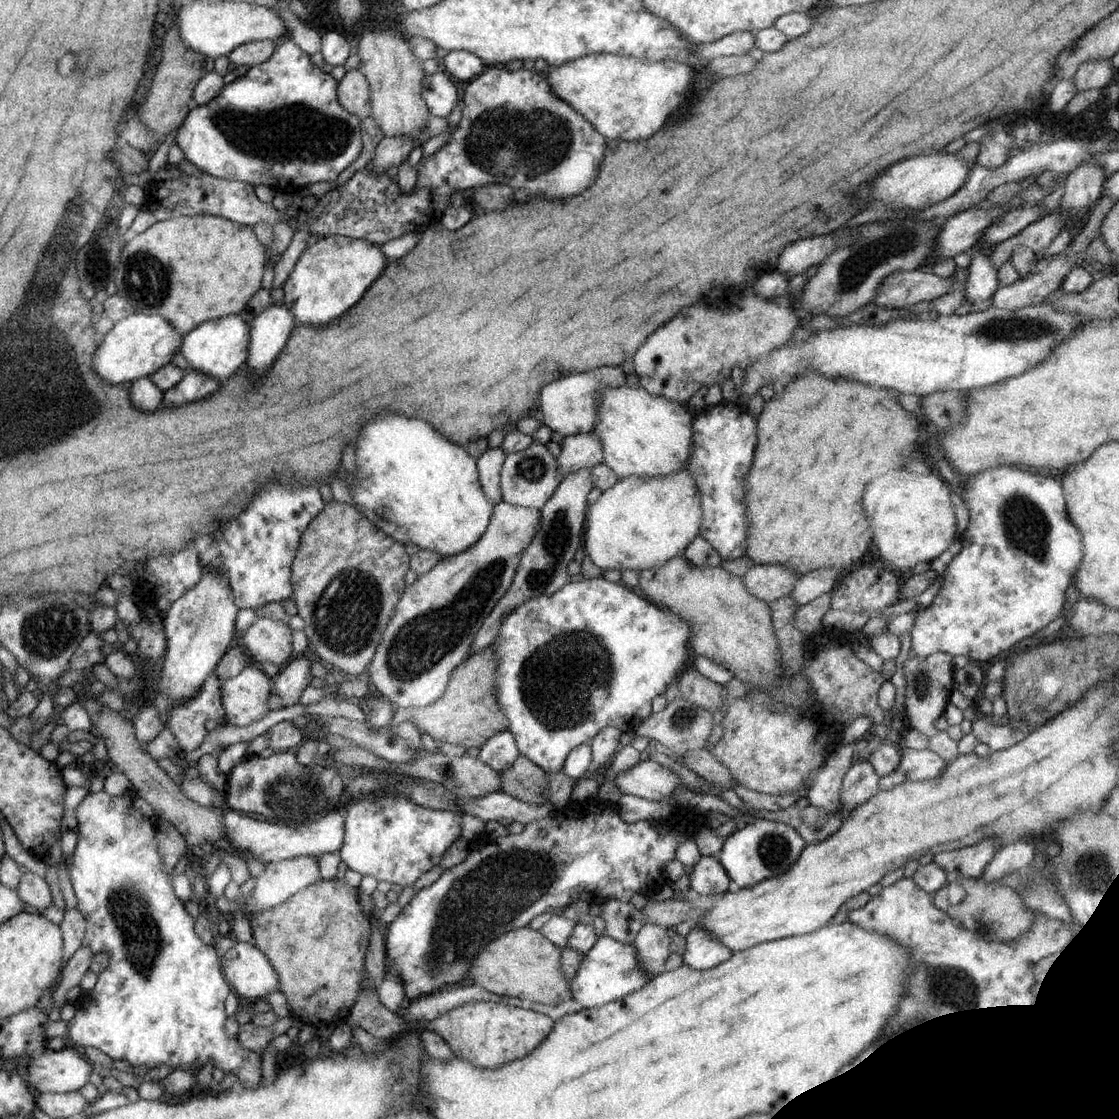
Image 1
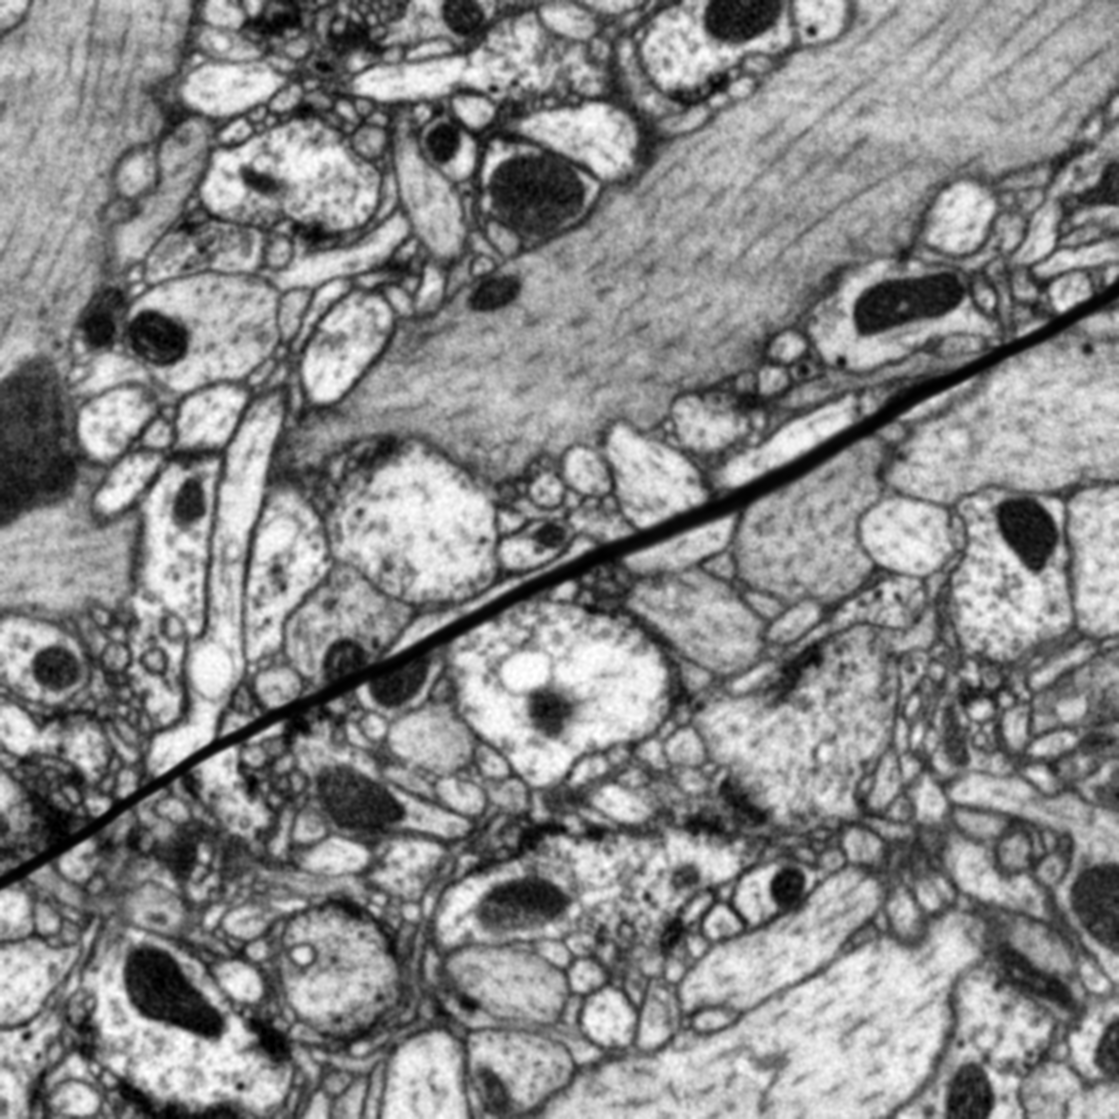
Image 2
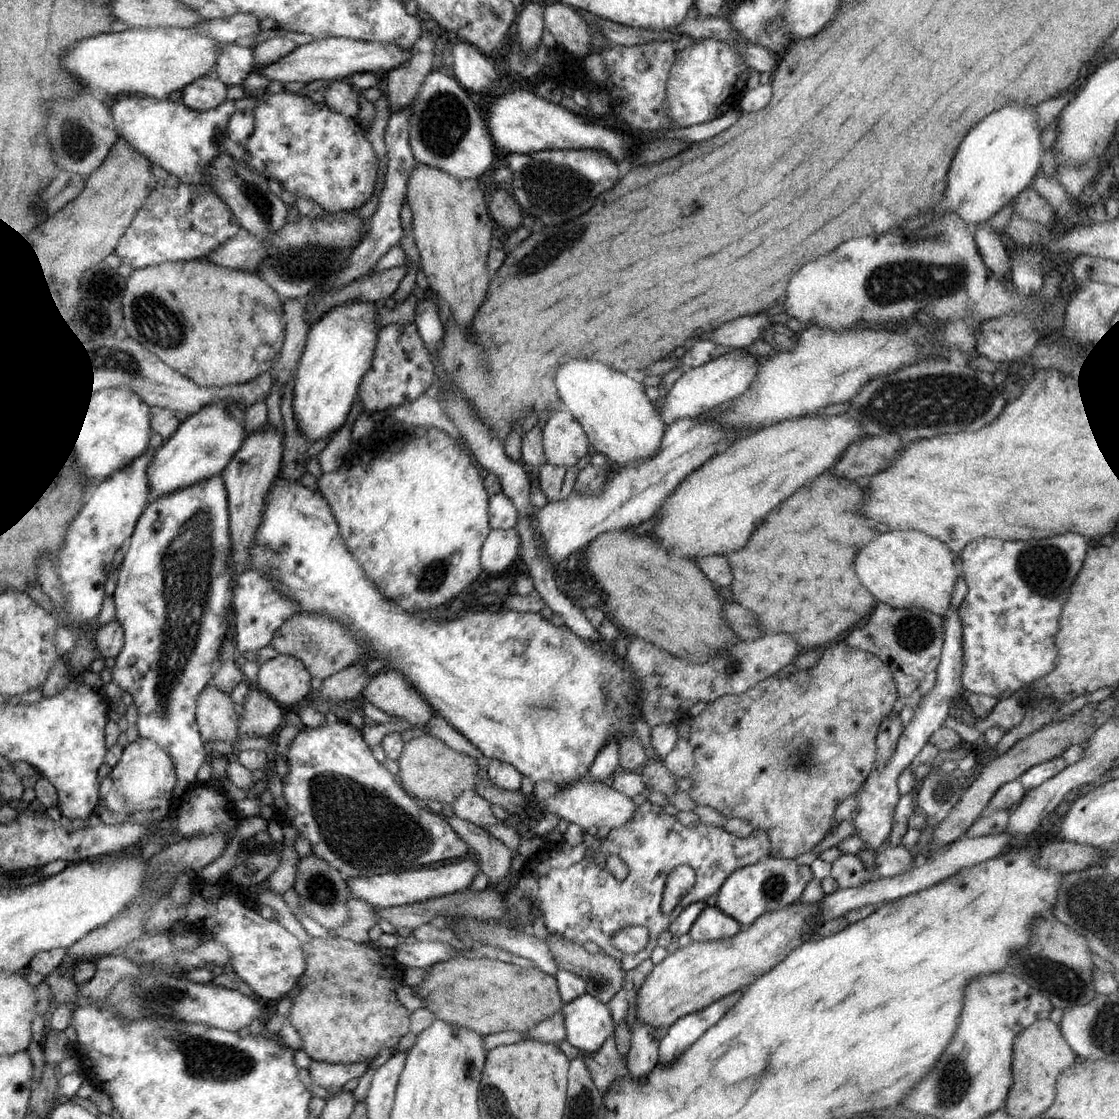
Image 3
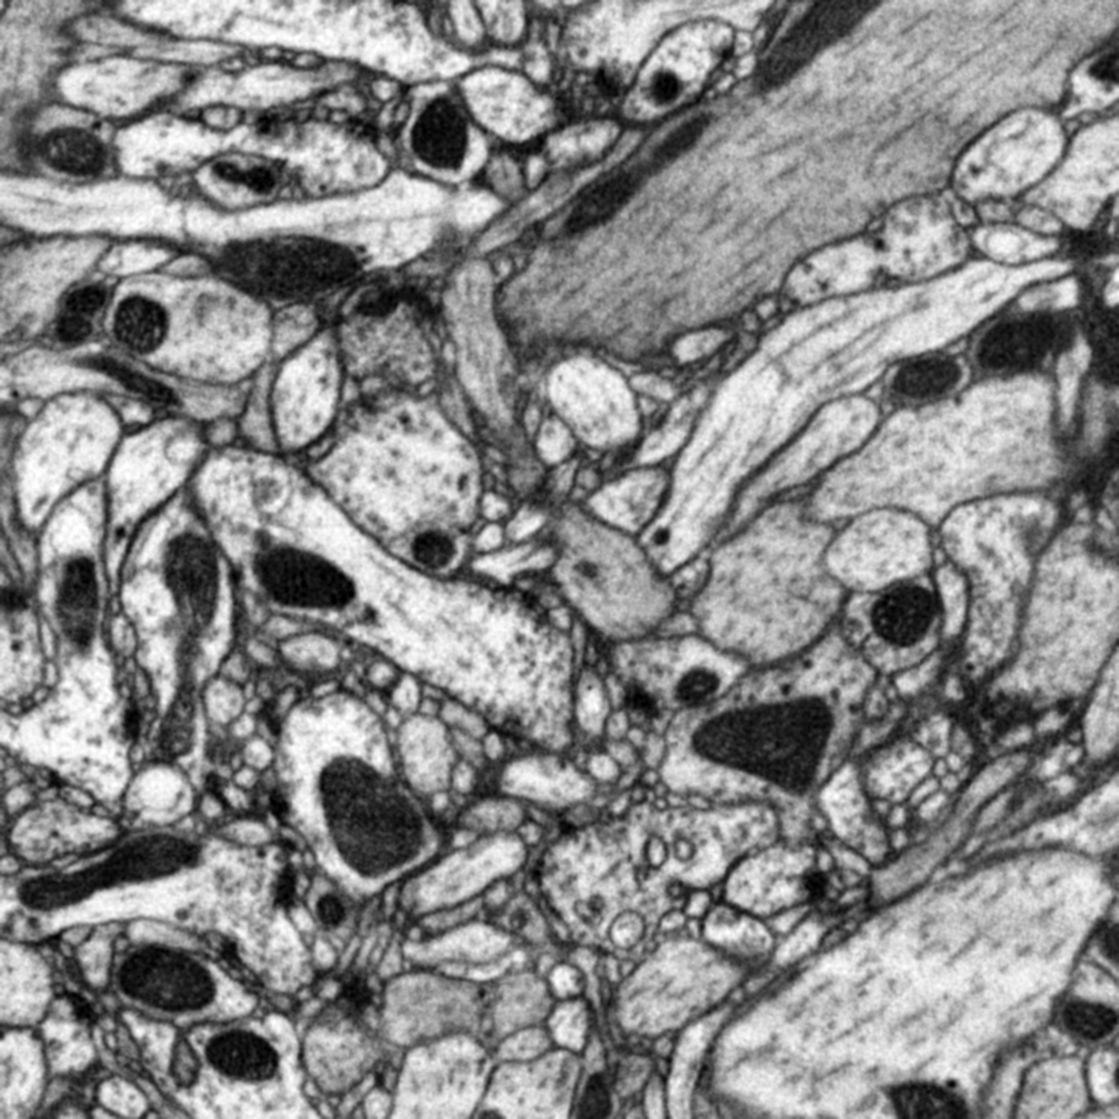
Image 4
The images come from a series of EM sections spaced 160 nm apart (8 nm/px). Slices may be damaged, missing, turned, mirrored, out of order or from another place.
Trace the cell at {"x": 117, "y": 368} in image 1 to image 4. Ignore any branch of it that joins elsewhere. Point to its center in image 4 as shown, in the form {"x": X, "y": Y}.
{"x": 74, "y": 436}

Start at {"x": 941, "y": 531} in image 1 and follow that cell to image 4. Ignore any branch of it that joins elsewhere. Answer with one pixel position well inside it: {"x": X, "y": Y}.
{"x": 878, "y": 551}

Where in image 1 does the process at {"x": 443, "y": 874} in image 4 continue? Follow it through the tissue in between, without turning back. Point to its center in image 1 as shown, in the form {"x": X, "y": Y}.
{"x": 267, "y": 842}

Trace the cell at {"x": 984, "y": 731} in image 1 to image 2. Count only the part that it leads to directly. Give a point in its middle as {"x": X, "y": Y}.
{"x": 1047, "y": 748}

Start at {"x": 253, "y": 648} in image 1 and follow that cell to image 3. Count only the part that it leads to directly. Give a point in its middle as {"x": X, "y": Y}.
{"x": 285, "y": 679}

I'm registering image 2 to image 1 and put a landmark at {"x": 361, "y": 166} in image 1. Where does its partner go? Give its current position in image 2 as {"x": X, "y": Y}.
{"x": 384, "y": 218}

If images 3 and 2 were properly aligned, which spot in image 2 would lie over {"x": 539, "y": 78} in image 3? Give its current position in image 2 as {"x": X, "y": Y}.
{"x": 518, "y": 83}

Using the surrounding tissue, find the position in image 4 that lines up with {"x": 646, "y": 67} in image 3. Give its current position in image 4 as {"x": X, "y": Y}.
{"x": 650, "y": 26}

